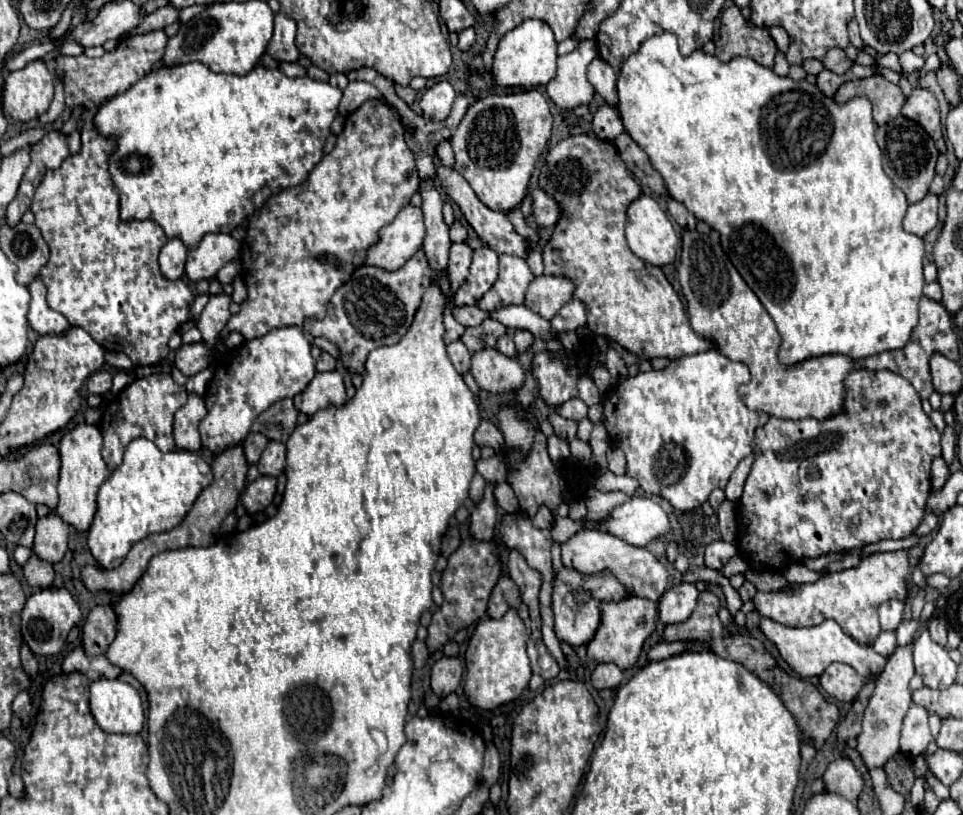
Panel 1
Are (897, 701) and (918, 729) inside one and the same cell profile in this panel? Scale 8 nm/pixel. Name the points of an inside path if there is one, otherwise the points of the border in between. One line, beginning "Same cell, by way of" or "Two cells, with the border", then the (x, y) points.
Two cells, with the border (900, 752), (900, 738), (903, 719), (905, 718), (905, 715), (907, 714), (907, 711), (909, 710), (910, 704), (912, 702)

